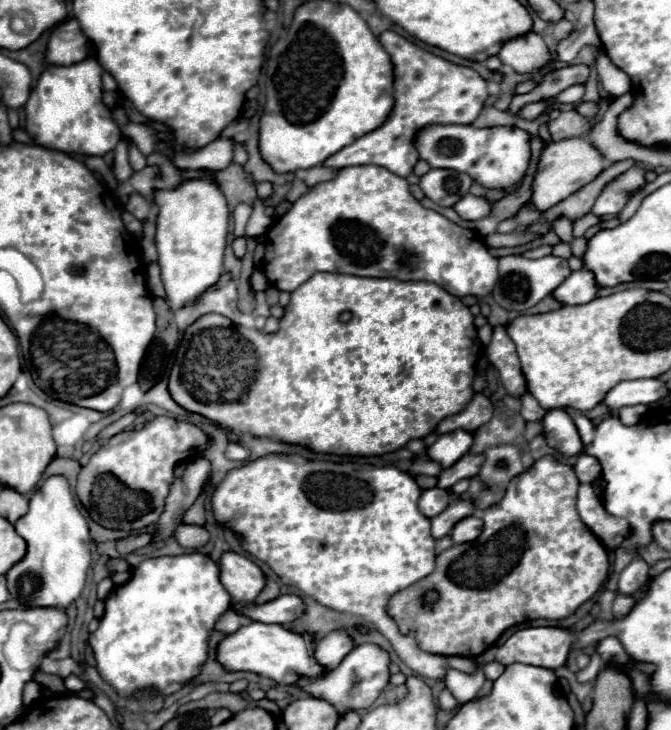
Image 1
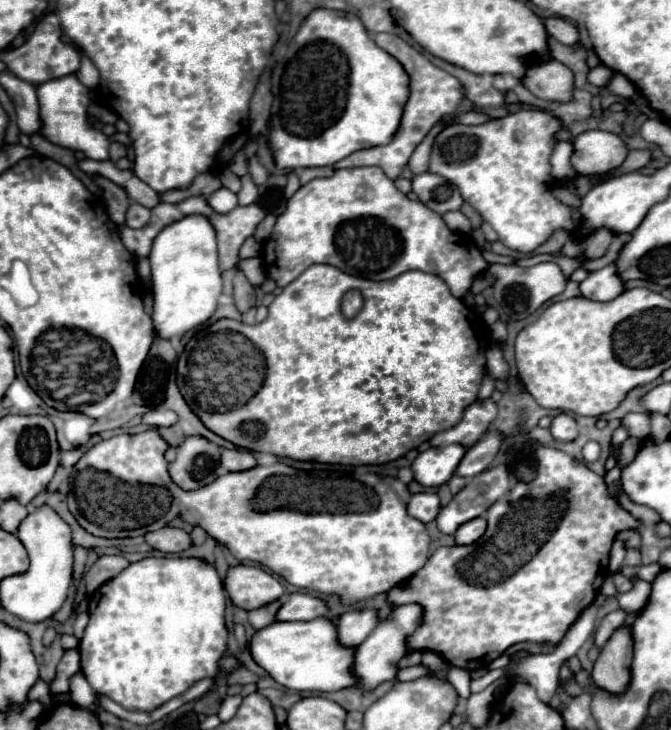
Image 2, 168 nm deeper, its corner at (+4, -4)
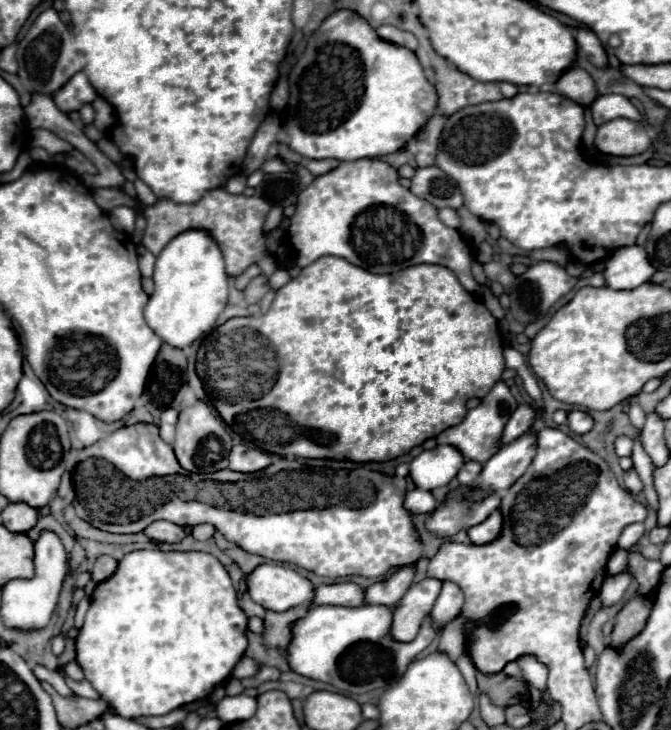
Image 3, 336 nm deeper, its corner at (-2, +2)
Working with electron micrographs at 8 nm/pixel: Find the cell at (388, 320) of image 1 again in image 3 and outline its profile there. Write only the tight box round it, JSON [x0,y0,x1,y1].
[197,256,505,462]

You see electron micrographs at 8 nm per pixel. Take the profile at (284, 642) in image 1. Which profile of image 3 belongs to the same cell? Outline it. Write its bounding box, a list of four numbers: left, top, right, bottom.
[287,606,435,694]

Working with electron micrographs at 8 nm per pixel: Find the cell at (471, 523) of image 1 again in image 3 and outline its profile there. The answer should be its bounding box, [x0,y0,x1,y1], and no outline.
[467,510,503,544]

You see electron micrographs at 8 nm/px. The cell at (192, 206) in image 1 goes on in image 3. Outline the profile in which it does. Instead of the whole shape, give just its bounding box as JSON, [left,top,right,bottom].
[145,230,227,348]

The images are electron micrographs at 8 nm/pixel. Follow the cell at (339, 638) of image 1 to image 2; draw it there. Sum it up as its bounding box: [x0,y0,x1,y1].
[337,610,377,648]

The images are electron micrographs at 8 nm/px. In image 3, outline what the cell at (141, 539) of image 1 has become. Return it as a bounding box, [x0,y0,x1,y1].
[143,520,185,544]

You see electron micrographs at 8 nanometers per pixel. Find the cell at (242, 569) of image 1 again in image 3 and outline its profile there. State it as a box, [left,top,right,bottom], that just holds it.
[247,564,315,612]

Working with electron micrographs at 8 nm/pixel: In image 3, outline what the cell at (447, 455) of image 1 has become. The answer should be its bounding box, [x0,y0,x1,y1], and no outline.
[409,446,465,490]

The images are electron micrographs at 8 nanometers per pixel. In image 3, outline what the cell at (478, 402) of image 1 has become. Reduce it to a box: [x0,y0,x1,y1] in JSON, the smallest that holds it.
[437,380,517,462]

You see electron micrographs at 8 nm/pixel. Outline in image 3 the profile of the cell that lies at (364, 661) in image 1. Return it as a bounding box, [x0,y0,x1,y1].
[391,578,441,642]

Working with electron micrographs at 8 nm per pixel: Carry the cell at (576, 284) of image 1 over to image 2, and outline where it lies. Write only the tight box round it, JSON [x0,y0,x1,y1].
[579,264,623,302]

